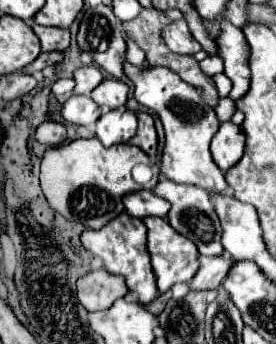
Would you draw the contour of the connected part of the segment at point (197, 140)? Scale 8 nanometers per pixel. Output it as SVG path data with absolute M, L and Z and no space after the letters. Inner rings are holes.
M125 63L125 75L135 85L135 99L155 111L165 129L165 147L161 155L161 171L167 179L175 183L187 183L203 187L209 195L223 193L227 189L227 181L223 171L213 163L209 153L209 143L215 131L219 129L219 119L203 99L201 89L189 83L183 83L179 75L165 67L149 67L137 69Z

